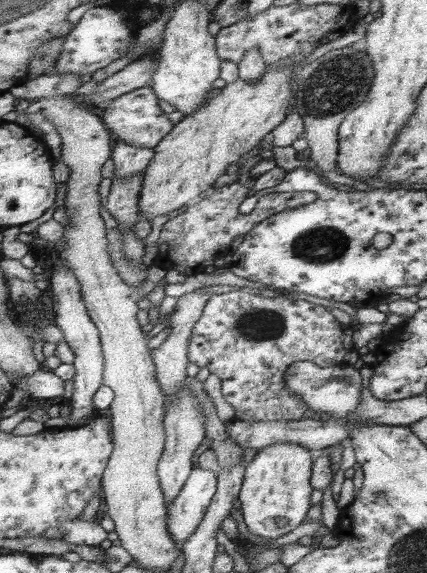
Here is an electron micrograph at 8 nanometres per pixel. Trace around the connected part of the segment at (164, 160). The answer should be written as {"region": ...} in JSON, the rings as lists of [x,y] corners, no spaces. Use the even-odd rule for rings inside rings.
{"region":[[[285,66],[283,69],[269,69],[263,79],[256,83],[246,83],[242,78],[234,83],[228,83],[219,94],[208,98],[196,114],[185,116],[172,129],[171,133],[155,147],[155,154],[150,165],[144,171],[143,188],[139,199],[139,213],[141,219],[148,222],[156,219],[158,215],[167,215],[174,209],[184,205],[193,205],[203,196],[209,194],[216,185],[216,179],[226,173],[226,169],[250,153],[260,141],[272,133],[288,118],[288,111],[293,109],[290,104],[292,98],[292,68]]]}

